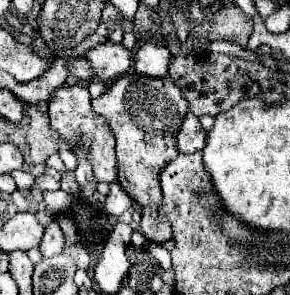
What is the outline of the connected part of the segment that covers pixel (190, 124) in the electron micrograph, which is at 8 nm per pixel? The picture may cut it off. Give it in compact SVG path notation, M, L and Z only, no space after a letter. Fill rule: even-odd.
M192 112L186 114L186 118L180 126L180 134L176 136L176 144L178 144L178 150L184 154L192 154L206 146L206 132L204 132L200 120L196 116L192 116Z

